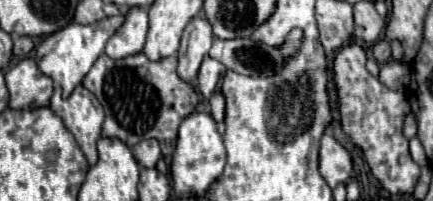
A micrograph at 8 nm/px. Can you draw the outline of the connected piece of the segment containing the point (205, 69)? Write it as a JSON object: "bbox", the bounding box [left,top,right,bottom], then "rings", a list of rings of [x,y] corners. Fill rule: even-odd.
{"bbox":[197,56,227,98],"rings":[[[209,56],[203,60],[201,70],[199,70],[199,78],[197,78],[197,88],[203,94],[203,98],[209,98],[217,90],[225,72],[227,72],[227,68],[219,60],[213,60]]]}

